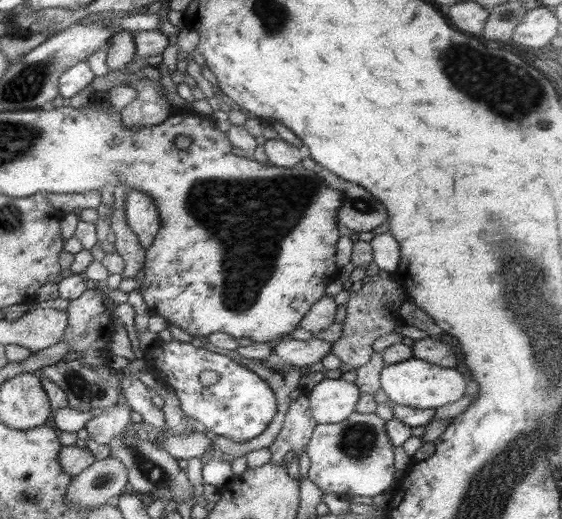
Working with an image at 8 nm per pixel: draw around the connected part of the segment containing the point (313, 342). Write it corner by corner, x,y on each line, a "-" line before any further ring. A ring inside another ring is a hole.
312,337
309,340
295,340
277,343
271,349
270,357
280,364
293,365
297,368
317,364
325,353
331,352
332,343

